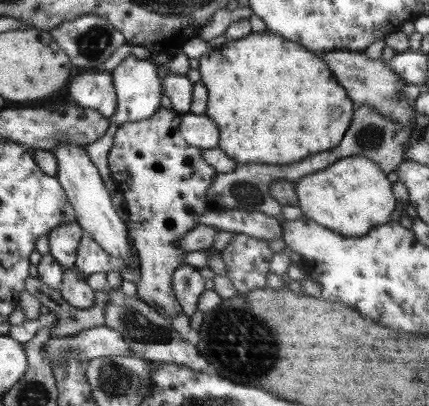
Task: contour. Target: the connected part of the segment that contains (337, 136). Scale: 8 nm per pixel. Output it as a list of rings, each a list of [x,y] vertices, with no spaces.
[[[268,29],[251,32],[243,39],[227,40],[219,49],[199,57],[201,82],[208,92],[207,115],[219,129],[218,148],[238,164],[285,165],[301,161],[313,153],[329,151],[342,143],[353,118],[349,94],[337,82],[327,62],[303,44],[283,38]]]

